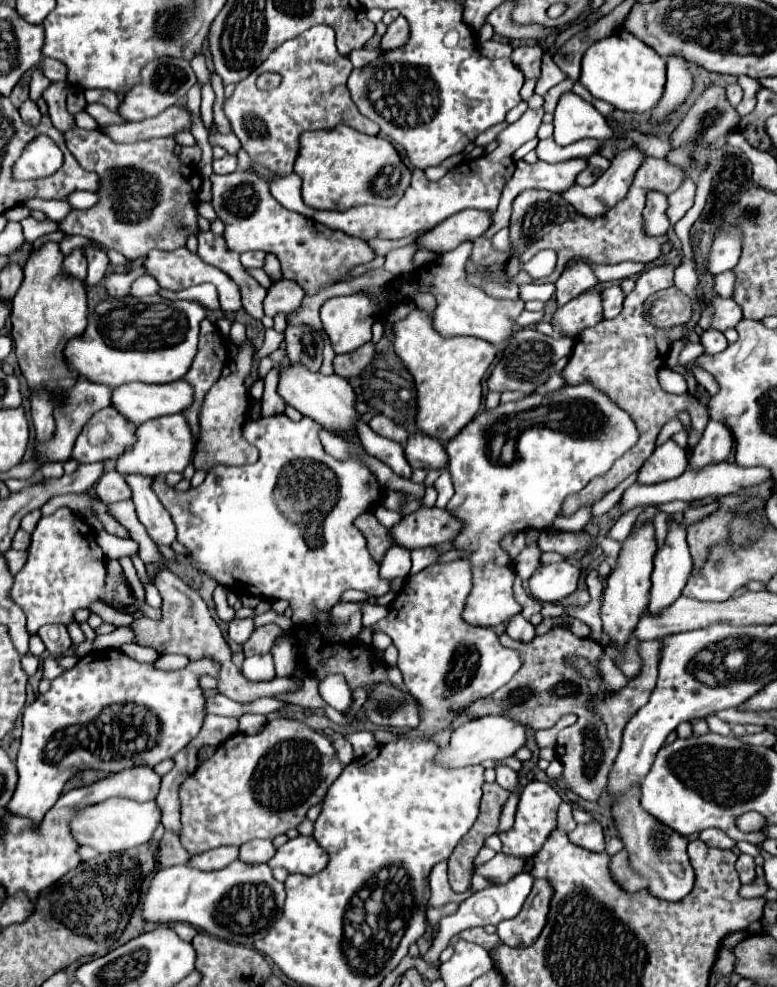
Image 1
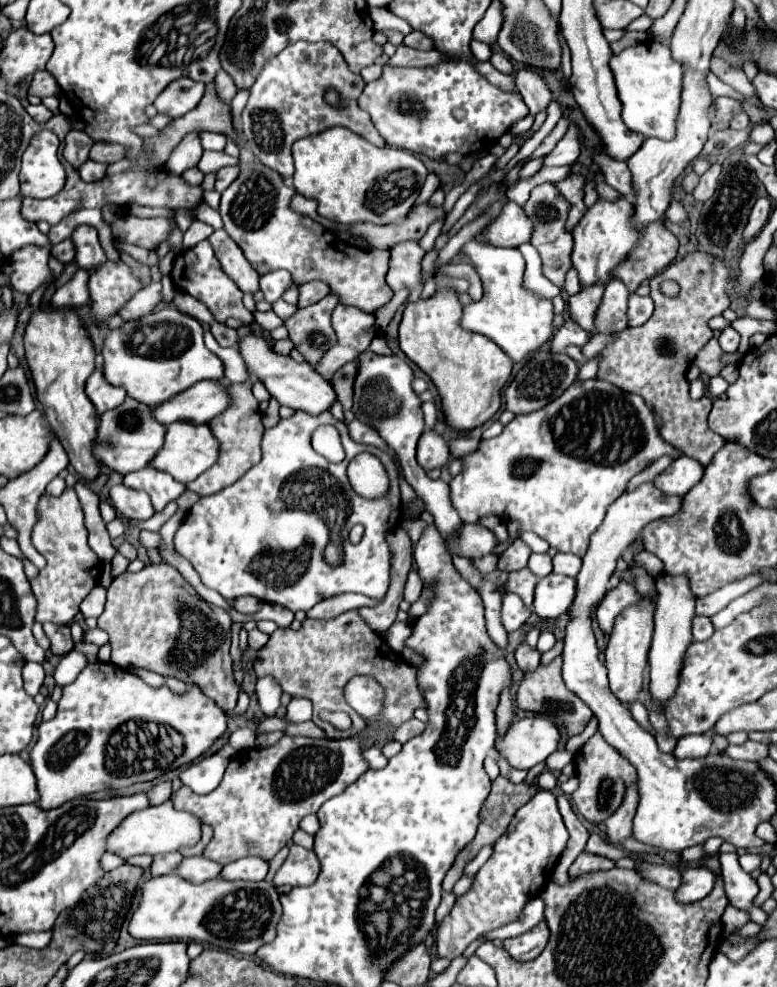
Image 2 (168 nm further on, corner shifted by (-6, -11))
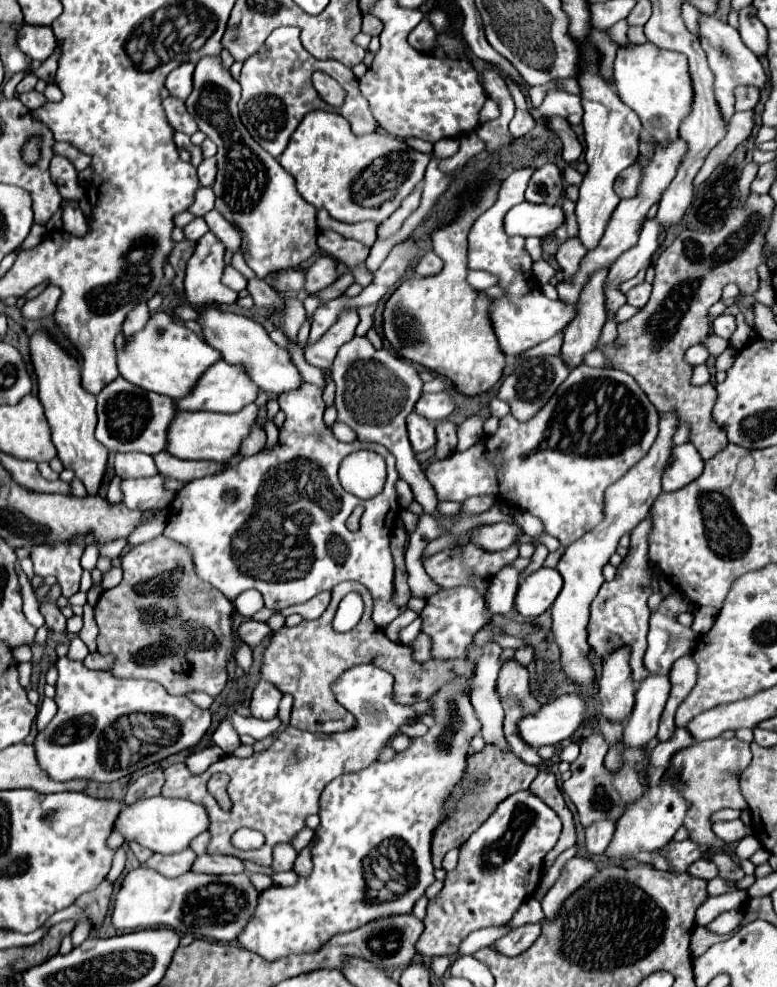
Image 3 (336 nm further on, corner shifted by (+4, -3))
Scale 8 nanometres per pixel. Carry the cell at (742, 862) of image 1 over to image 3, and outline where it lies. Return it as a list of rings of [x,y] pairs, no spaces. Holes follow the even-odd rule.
[[[749,835],[749,837],[745,837],[745,839],[739,841],[735,855],[737,855],[739,859],[749,859],[749,857],[759,849],[759,847],[761,847],[761,843],[759,843],[753,835]]]

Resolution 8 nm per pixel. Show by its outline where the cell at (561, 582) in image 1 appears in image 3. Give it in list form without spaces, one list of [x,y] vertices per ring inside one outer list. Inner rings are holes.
[[[541,567],[539,571],[527,575],[515,597],[515,609],[523,617],[537,617],[551,607],[555,597],[563,587],[563,579],[557,569]]]

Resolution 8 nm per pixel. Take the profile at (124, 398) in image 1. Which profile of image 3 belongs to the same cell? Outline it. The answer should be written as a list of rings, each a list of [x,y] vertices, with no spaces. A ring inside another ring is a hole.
[[[217,361],[211,365],[203,377],[197,381],[193,393],[189,393],[183,399],[177,399],[177,407],[185,411],[217,411],[217,413],[237,413],[245,405],[253,403],[259,395],[259,387],[253,385],[253,381],[245,375],[245,369],[241,365],[229,365],[227,361]]]

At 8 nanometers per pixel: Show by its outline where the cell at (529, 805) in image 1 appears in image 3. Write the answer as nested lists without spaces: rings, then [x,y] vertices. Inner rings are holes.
[[[529,789],[499,803],[493,815],[461,845],[455,871],[447,873],[443,889],[429,899],[417,953],[427,957],[455,955],[471,931],[507,923],[519,905],[533,897],[543,877],[543,859],[555,847],[559,833],[561,819],[557,813]]]

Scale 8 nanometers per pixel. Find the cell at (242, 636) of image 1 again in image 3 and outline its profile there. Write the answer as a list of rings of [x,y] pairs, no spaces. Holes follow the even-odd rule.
[[[245,621],[241,627],[239,627],[239,639],[243,643],[247,643],[249,647],[257,647],[263,639],[267,639],[271,635],[271,629],[267,623],[261,623],[261,621]]]

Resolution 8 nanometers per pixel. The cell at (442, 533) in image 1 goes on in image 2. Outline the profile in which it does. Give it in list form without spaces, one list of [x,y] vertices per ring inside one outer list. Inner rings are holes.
[[[461,525],[459,533],[455,533],[455,549],[463,553],[463,557],[483,557],[493,551],[497,545],[493,533],[483,525]]]

